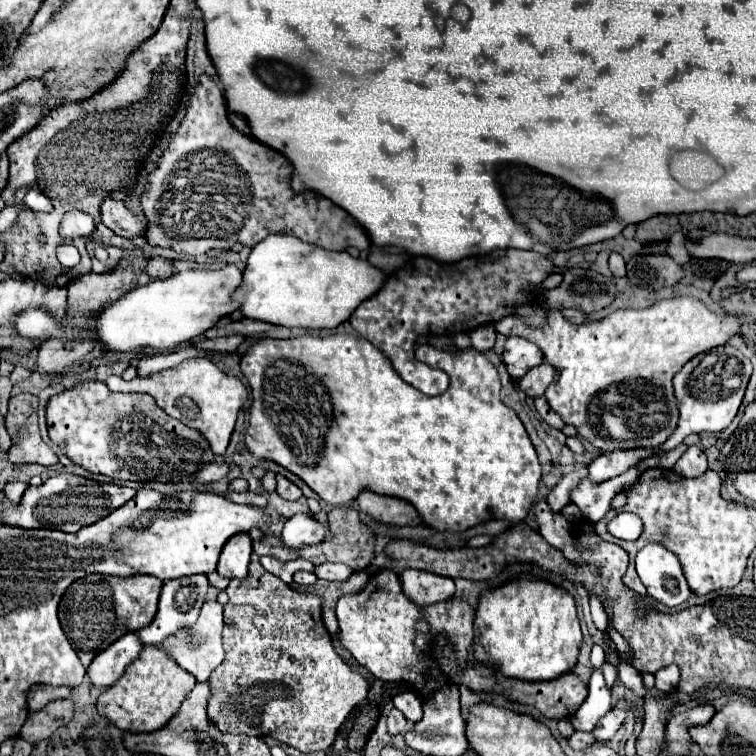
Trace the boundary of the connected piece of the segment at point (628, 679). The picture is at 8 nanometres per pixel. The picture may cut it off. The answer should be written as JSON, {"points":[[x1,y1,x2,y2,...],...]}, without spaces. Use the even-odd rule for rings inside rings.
{"points":[[621,659,618,666,618,677,626,688,631,689,638,696,645,697,647,694,655,698,666,698,669,696,669,694,662,693,656,688,649,691,643,683,642,674]]}

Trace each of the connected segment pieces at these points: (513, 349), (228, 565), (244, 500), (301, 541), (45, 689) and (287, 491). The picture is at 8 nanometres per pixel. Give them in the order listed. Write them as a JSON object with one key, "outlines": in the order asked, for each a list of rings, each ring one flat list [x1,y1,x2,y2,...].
{"outlines":[[[519,336,507,338,503,350,503,364,511,378,519,380,525,372,539,366,541,362,543,362,543,354,533,342]],[[237,534,237,538,231,538,225,544,225,550,221,552,217,572,227,578,247,578,247,566,251,558,251,536,249,534]],[[231,492,229,496,231,496,231,500,237,502,237,504,259,506,259,508,265,508,265,506,267,506,267,498,261,496,261,494,251,494,251,492,241,492,241,494,237,494,237,492]],[[295,514,285,522,281,538,285,546,297,550,305,544,315,544,315,542,325,540,325,526,319,524,309,514]],[[35,684,29,694,27,694,27,702,29,702,29,710,41,710,43,706,47,706,51,700,57,698,67,698,71,694,71,688,65,686,47,686,47,684]],[[277,476,277,494,283,500,299,500,303,496,303,492,293,482,289,482,285,476]]]}

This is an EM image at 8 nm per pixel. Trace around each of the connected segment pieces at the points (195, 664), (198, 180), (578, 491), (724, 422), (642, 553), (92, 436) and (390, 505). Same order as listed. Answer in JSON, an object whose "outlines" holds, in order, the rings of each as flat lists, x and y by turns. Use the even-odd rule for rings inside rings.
{"outlines":[[[207,600,201,606,195,626,191,626,189,630,177,630,177,634,171,634,169,638,165,638,155,646,165,650,183,670,193,674,197,682,205,682,209,680,209,674,223,662,223,656,225,656,221,632,223,632,223,606,217,600]],[[203,74,203,76,199,78,199,84,195,86,193,96,189,98,185,118,181,120,181,124,179,124,175,136,171,138,167,150,165,150,163,156,159,158,159,162,157,162,157,170,153,170,153,172,147,176,145,190,143,190,141,200,139,200,139,208,143,210,145,220,147,220,147,242,149,242,151,246,171,248,171,250,175,250,175,252,197,254,197,256,199,256,199,254,205,254,205,252,211,250,211,248,229,250,229,248,231,248,233,244,237,244,237,242,241,242,243,246,251,246,251,248,253,248,255,244,259,244,259,242,261,242,263,238,267,238,269,234,289,234,289,236,301,238,301,240,305,240,305,242,317,244,317,246,321,246,321,248,325,248,325,250,347,250,347,248,351,248,351,246,353,246,353,248,359,248,359,250,367,250,367,248,371,248,371,240,369,240,367,232,363,230,363,226,361,226,351,214,347,214,343,208,335,206,331,200,321,198,321,196,317,196,317,194,313,194,313,192,295,194,295,192,291,190,291,184,289,184,289,182,291,182,291,164,287,162,287,158,285,158,283,154,279,154,277,150,273,150,273,148,269,148,269,146,265,146,265,144,259,144,255,138,237,132,237,130,231,126,229,118,227,118,227,104,225,104,225,96,223,96,223,92,219,90,219,86,213,82,211,76]],[[631,468,625,474,609,478,599,484,593,484,587,478,583,478,583,482,575,486,571,494,571,502,579,506,585,520,599,522,609,512,609,504,613,496,619,494,625,486,631,486,637,480,637,476,639,476,637,468]],[[717,346,709,352,697,354,691,358,673,378,673,388,675,388,675,398,677,398,677,408,679,408,679,420,677,430,673,436,663,444,665,450,675,448,677,444,683,442,687,434,697,434,697,432,721,432,725,430,743,400,747,382,751,376,751,362,745,358,737,348,731,346],[717,400,717,402,711,402]],[[647,544,637,552,637,574,647,594,665,606,679,606,691,596,677,556,661,544]],[[81,382,61,394,55,394,47,402,47,430,53,444,75,464,93,474,111,476,117,480,135,482,193,482,207,484,227,476,229,468,221,456,213,454,207,440,191,428,185,428,175,418,169,418,149,394,117,394,111,392,105,382]],[[361,492,357,496,359,508,369,514,375,522,393,524,393,526,419,526,423,524,423,518,415,510,413,504,405,500,397,500,393,496,379,496,375,492]]]}

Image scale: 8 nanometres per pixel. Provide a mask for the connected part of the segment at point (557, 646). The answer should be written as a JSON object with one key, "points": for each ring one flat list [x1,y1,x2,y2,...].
{"points":[[517,576,509,580,507,584,485,590,479,596,477,612,475,612,475,656,483,664,495,664,501,668,505,676,521,678,521,680,553,680,565,672,569,672,579,656,579,644,581,644,581,628,577,618,577,606,575,598,537,576]]}

